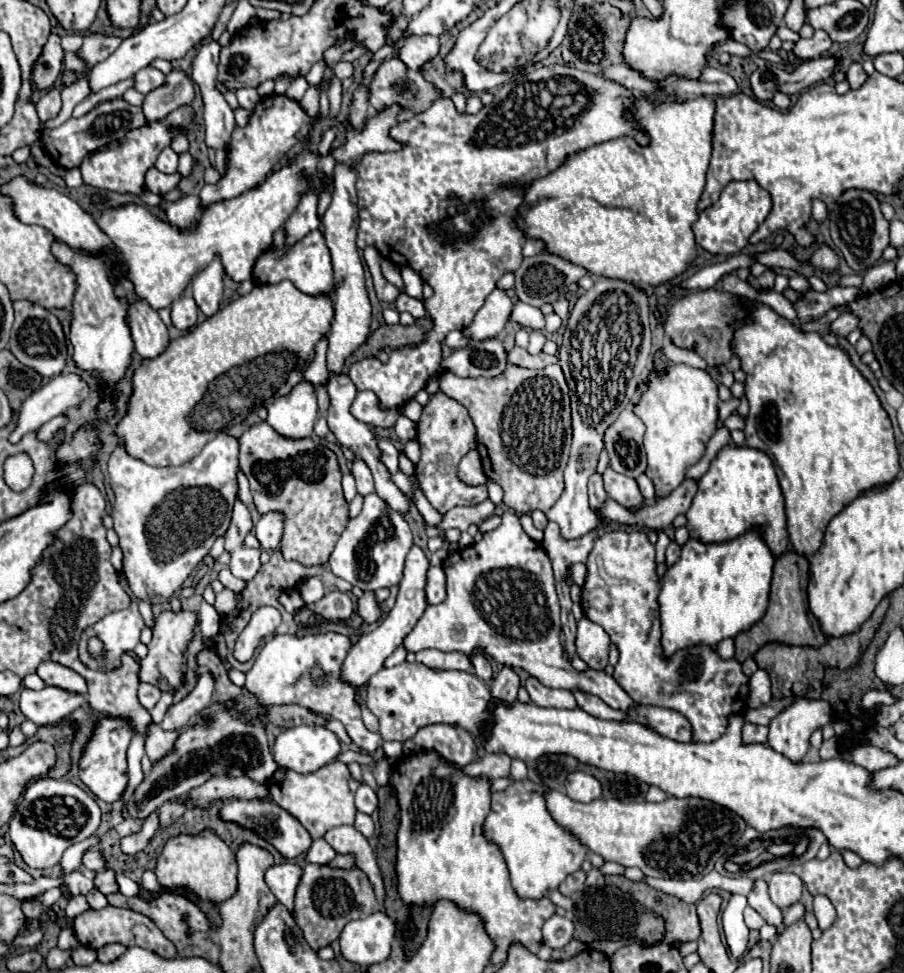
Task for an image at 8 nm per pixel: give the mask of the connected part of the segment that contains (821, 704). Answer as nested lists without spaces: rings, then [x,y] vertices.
[[[793,700],[791,706],[771,720],[767,744],[791,762],[801,762],[809,748],[809,736],[833,720],[833,708],[825,700]]]

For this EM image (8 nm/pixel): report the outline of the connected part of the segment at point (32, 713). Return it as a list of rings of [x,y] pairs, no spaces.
[[[45,686],[43,690],[21,690],[21,712],[27,720],[35,722],[37,726],[55,724],[83,704],[83,694],[65,692],[63,688]]]

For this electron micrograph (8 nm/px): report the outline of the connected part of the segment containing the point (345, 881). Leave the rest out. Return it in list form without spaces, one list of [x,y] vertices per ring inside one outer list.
[[[311,862],[303,866],[303,876],[295,892],[293,916],[299,928],[303,930],[307,944],[315,952],[335,942],[341,930],[345,928],[345,924],[357,918],[365,918],[377,910],[379,910],[379,904],[375,900],[373,886],[369,884],[369,878],[365,876],[365,872],[361,872],[359,868],[341,870],[341,868],[331,868],[327,864],[311,864]]]

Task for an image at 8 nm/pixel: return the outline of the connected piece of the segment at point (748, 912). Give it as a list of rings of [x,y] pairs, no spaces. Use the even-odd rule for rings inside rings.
[[[747,906],[747,908],[745,908],[745,924],[747,924],[751,930],[759,930],[759,928],[765,924],[765,920],[761,920],[761,914],[759,914],[757,910],[753,910],[751,906]]]

